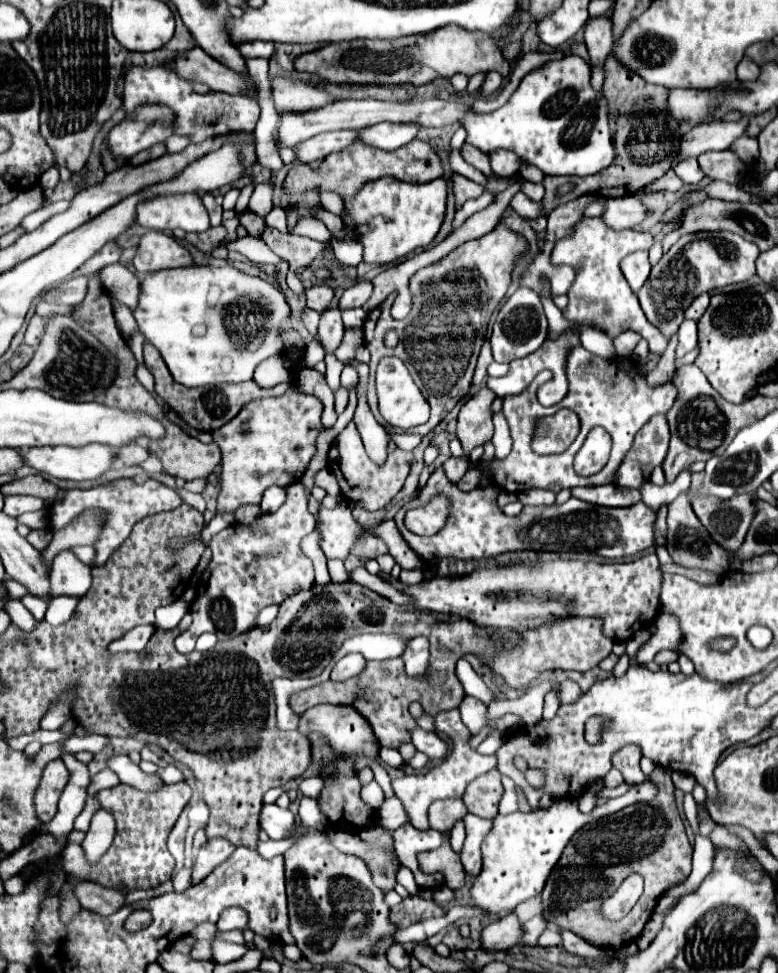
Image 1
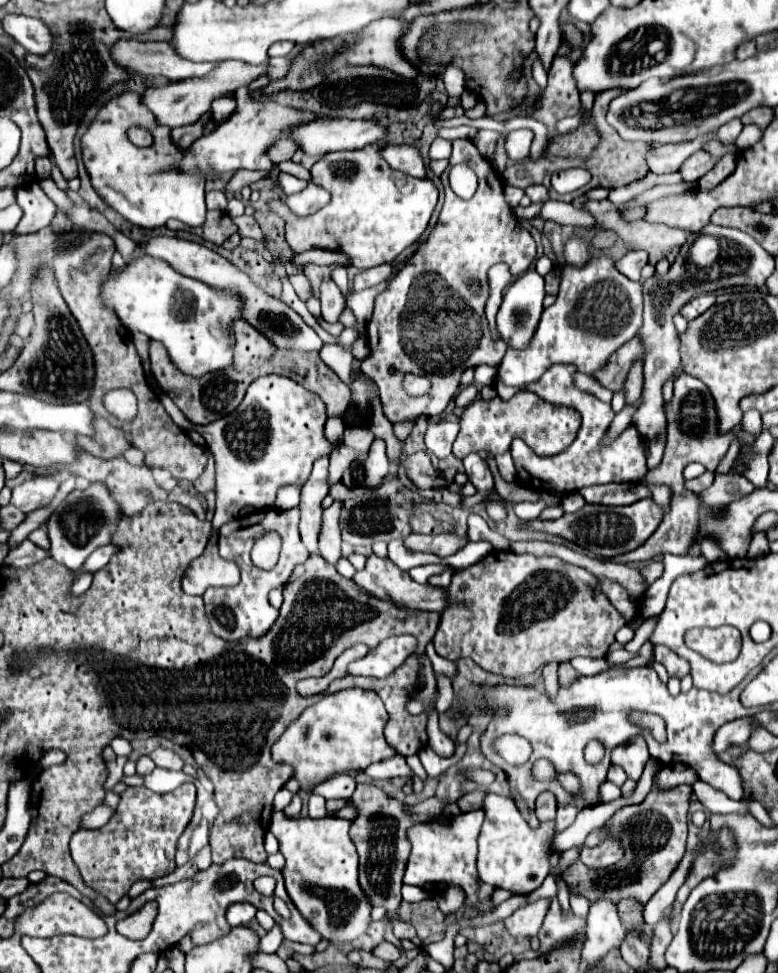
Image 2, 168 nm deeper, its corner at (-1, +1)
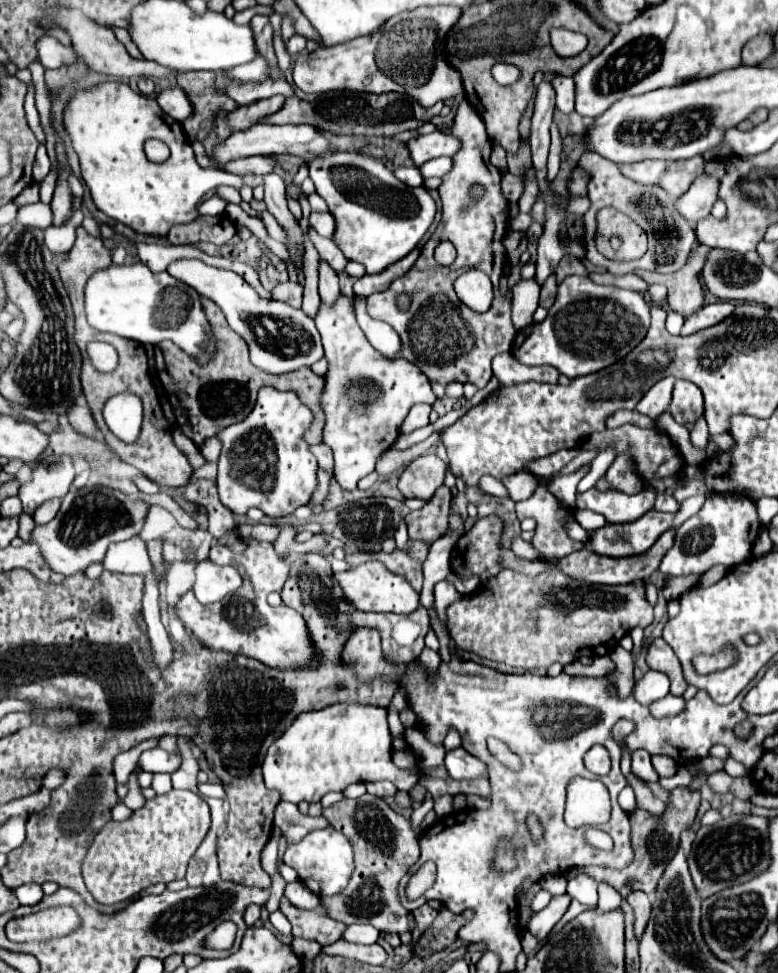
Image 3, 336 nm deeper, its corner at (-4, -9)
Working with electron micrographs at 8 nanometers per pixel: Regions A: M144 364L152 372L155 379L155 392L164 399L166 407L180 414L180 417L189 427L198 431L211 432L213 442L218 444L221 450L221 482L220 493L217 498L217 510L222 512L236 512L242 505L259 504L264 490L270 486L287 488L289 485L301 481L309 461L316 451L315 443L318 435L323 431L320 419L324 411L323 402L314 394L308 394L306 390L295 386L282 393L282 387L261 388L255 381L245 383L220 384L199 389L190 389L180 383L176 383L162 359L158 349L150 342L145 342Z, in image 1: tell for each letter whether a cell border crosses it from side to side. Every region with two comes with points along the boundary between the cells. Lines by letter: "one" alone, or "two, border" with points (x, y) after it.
A: two, border (277, 397), (268, 396), (250, 400), (232, 418), (211, 432)

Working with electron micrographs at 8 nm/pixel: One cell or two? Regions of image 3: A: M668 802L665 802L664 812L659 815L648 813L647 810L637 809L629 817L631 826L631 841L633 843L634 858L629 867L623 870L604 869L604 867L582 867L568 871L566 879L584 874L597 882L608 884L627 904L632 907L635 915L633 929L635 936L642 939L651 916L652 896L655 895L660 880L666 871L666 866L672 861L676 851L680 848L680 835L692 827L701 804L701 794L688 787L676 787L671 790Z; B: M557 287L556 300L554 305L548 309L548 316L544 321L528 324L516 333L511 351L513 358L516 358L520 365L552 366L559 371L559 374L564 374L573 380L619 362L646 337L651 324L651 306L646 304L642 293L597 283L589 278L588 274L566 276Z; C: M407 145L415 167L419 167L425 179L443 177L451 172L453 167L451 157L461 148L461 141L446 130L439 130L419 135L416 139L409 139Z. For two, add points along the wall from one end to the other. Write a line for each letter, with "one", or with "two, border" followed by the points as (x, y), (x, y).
A: two, border (651, 896), (637, 890), (632, 891), (624, 898)
B: one
C: two, border (450, 157), (448, 155), (435, 157), (426, 160), (418, 166)

